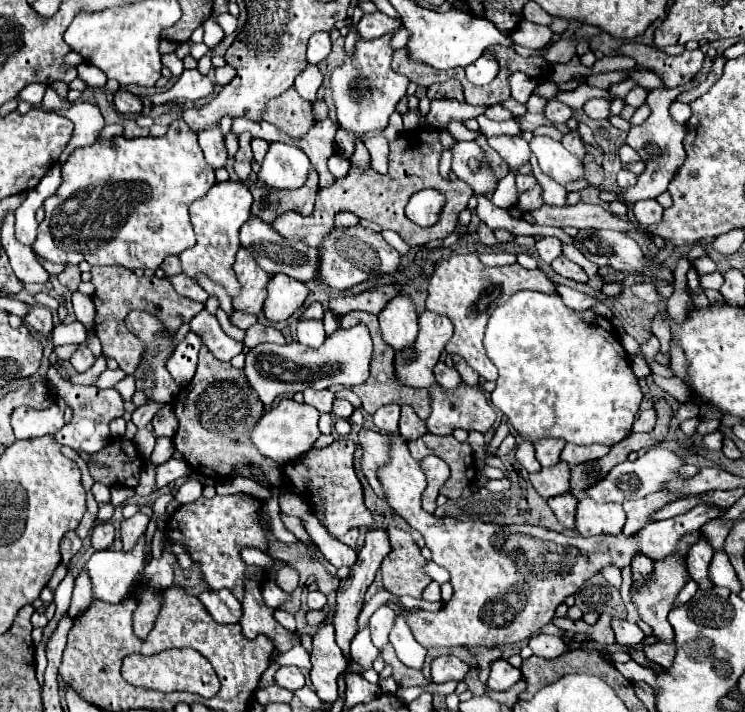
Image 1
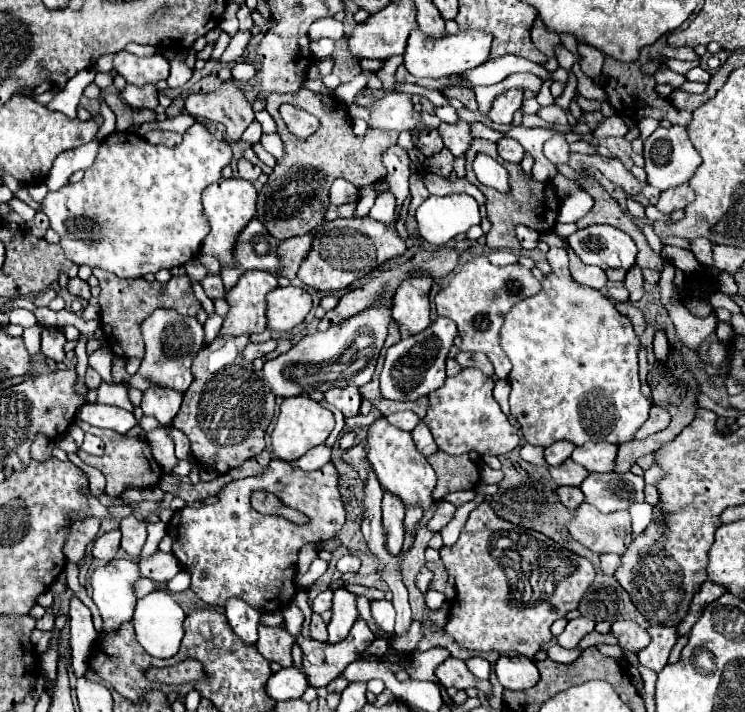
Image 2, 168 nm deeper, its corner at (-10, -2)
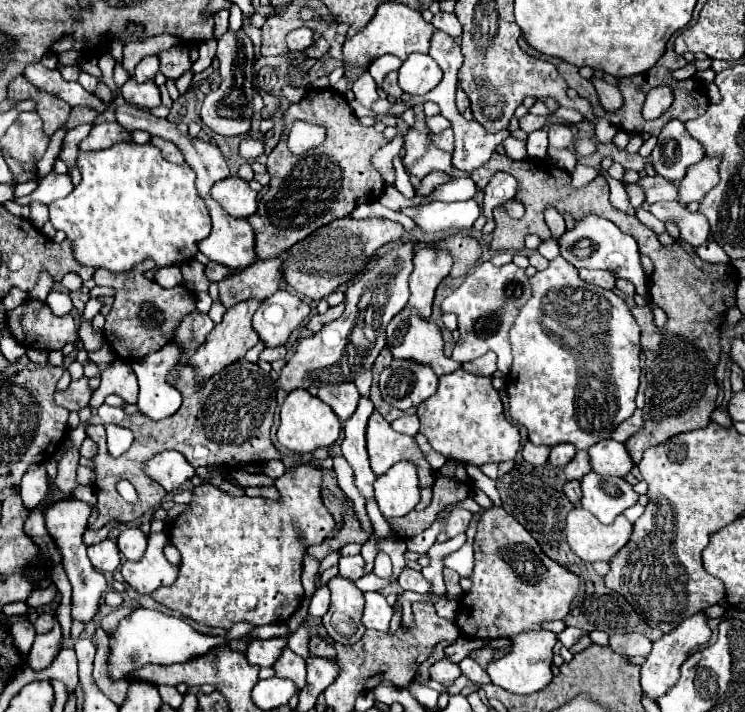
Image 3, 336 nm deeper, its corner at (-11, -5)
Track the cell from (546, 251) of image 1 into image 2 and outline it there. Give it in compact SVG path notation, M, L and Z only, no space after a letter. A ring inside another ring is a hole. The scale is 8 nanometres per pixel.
M552 247L546 253L546 259L552 273L542 279L542 291L510 309L500 333L500 345L512 361L510 413L522 425L522 435L530 445L548 447L562 439L576 445L588 441L608 441L614 445L626 443L634 439L636 429L646 421L652 407L640 393L640 339L628 317L616 311L610 297L598 289L572 281L568 255L562 247Z

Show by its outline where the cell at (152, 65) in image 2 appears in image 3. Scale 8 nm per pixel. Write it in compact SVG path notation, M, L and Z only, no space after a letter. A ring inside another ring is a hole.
M146 56L144 57L137 68L135 68L135 74L133 74L133 78L137 80L137 82L147 82L147 80L153 80L157 73L160 72L160 62L158 56Z

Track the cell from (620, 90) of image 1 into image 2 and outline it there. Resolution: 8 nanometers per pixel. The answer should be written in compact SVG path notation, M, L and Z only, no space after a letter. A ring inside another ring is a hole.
M666 69L663 71L658 70L654 74L654 77L658 85L670 84L673 88L678 88L687 81L684 75L675 73L670 69Z

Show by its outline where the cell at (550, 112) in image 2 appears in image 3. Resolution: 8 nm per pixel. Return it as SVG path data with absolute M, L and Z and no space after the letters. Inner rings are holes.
M527 114L519 120L521 124L521 130L525 132L533 132L533 130L539 130L539 128L545 128L547 126L547 116L533 116L533 114Z

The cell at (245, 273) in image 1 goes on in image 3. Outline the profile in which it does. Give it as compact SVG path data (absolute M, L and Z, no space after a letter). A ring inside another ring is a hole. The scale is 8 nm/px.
M247 300L247 302L239 302L235 304L233 308L229 308L223 316L223 322L217 324L213 330L211 330L211 336L207 336L207 340L199 346L197 354L189 360L189 366L195 368L195 374L197 374L197 380L207 380L209 376L217 374L221 368L225 368L227 364L239 360L245 356L245 352L255 346L259 342L259 334L253 330L251 326L251 318L255 314L255 310L259 308L261 300Z

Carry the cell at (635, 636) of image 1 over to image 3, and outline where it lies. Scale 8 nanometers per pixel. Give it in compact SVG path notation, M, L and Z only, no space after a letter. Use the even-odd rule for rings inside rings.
M639 632L613 634L609 638L609 646L621 656L647 656L651 650L651 640Z

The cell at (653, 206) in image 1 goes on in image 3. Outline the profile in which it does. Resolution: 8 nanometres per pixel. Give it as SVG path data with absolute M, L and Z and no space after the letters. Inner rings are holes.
M703 158L699 164L691 166L687 170L687 176L679 182L679 198L677 202L687 206L691 202L699 202L717 182L719 182L719 174L717 174L717 158Z

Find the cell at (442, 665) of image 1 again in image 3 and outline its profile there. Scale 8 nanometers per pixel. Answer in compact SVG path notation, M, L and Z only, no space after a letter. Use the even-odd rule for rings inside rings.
M439 660L431 666L431 678L443 686L451 686L461 676L461 668L449 660Z

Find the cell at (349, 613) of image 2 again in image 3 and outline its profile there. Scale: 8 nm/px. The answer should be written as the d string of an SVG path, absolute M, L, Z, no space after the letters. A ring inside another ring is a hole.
M335 576L329 580L331 590L331 606L323 616L323 626L331 640L339 644L355 644L363 634L365 626L361 622L363 616L363 592L343 576Z

